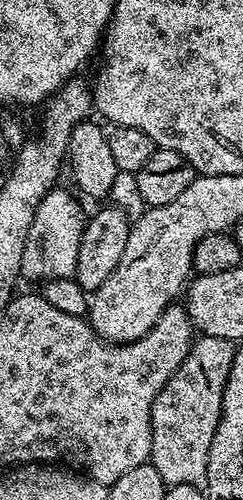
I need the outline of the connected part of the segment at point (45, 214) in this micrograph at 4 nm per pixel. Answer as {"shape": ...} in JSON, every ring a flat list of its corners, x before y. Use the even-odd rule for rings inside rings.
{"shape":[[62,187,50,189,37,208,37,217,27,231,27,243,23,247,21,272,33,281,44,283,58,277,73,277,77,272,79,243,85,230,86,214,81,214,81,205]]}

